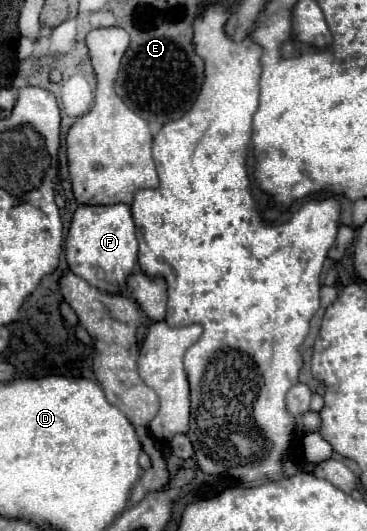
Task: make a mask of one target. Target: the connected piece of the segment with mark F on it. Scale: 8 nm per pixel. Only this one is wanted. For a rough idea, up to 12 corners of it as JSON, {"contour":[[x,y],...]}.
{"contour":[[79,206],[73,274],[117,294],[137,262],[131,206]]}

